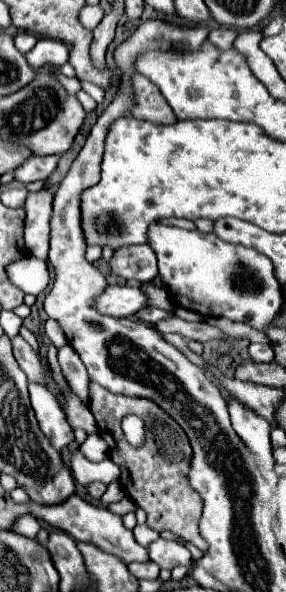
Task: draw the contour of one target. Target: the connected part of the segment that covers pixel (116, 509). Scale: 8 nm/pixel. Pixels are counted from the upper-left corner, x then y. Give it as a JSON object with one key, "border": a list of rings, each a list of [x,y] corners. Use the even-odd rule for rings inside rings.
{"border":[[[125,497],[125,499],[121,499],[121,501],[117,501],[117,503],[113,503],[113,505],[109,505],[107,507],[111,513],[115,513],[115,515],[125,515],[125,513],[135,513],[139,507],[129,499],[129,497]]]}

